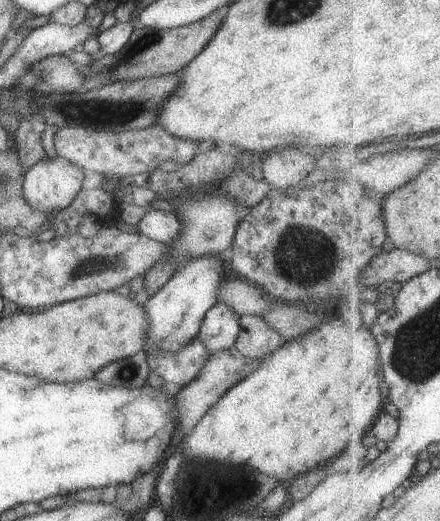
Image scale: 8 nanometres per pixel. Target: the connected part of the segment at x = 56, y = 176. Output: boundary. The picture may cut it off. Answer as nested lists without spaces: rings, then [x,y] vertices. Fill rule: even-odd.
[[[47,156],[36,162],[30,170],[25,172],[21,184],[22,196],[26,204],[36,212],[44,212],[50,216],[55,211],[64,210],[73,200],[86,172],[72,162],[61,161],[60,158],[50,160]]]

